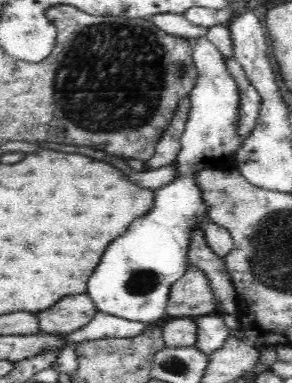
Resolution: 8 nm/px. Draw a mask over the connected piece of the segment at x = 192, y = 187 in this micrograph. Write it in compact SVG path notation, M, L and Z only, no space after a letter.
M207 36L195 39L192 42L192 47L198 78L195 87L190 91L189 115L180 140L181 150L176 159L179 175L175 177L175 181L171 181L171 184L155 190L155 204L152 209L131 225L131 229L125 237L121 237L121 239L117 237L107 247L107 253L103 253L103 261L99 263L95 273L91 275L89 287L87 287L87 295L91 297L98 311L131 321L143 321L149 324L166 316L165 309L170 295L169 291L188 269L187 249L191 243L191 233L195 227L202 227L203 223L207 223L210 219L201 188L196 183L196 174L208 167L225 167L226 163L236 158L238 150L245 141L237 131L239 88L237 88L235 78L227 71L221 47L215 47L215 44L209 41Z

